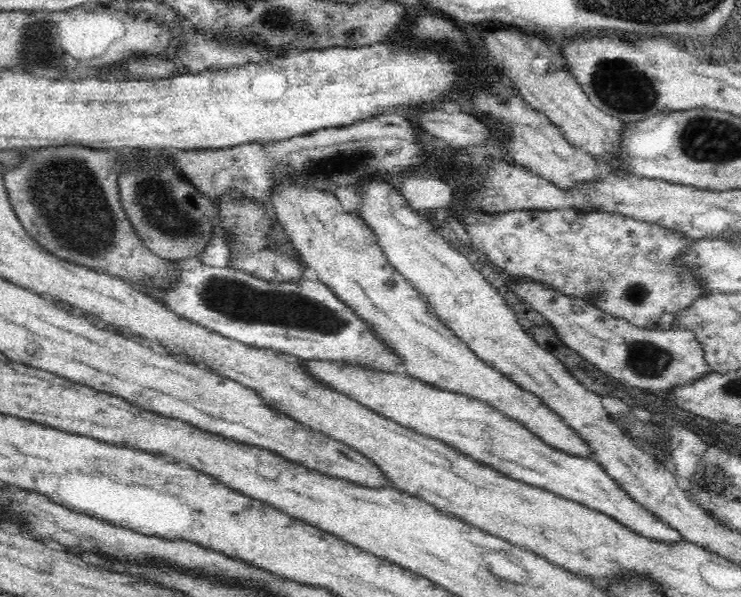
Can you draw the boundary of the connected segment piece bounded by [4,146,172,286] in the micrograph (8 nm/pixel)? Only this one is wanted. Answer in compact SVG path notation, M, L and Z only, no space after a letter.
M48 147L34 149L23 163L5 174L4 182L12 208L27 233L56 256L82 264L99 272L118 276L127 282L138 280L164 286L172 281L172 271L165 259L154 254L137 235L124 212L116 172L112 172L113 160L105 150L86 147Z

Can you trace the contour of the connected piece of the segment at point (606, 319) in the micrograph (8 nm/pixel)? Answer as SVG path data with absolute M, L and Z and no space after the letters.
M525 278L516 280L518 284L512 284L514 292L542 314L556 331L559 340L584 361L592 362L592 365L616 380L650 394L671 394L676 387L691 386L695 380L702 379L712 371L704 353L704 344L700 344L698 336L690 330L659 332L638 328L600 311L582 298L568 296L538 281Z

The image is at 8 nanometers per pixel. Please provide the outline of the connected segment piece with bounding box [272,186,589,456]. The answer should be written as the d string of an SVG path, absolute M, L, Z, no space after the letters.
M284 186L274 194L272 210L283 231L291 237L299 256L303 257L303 262L317 272L318 280L328 285L340 300L348 302L404 358L405 373L426 384L475 396L520 421L546 444L574 456L589 456L584 440L554 411L548 410L538 396L520 390L512 380L488 367L488 363L473 355L466 343L429 311L426 300L388 262L379 239L367 222L346 213L336 195L328 194L328 191Z

